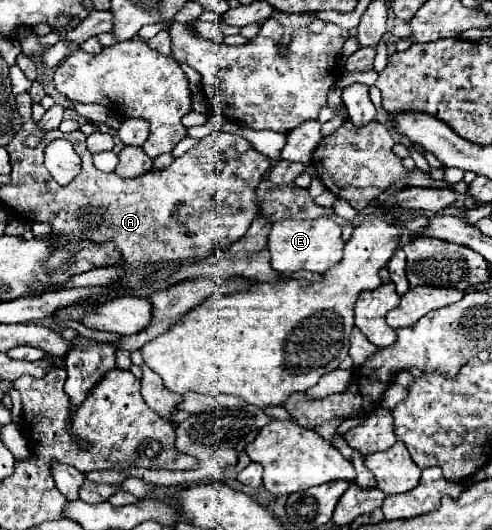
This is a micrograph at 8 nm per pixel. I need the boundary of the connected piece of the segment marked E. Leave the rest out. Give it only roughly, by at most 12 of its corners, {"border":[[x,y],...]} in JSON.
{"border":[[332,218],[280,220],[268,234],[276,272],[326,272],[344,254]]}

